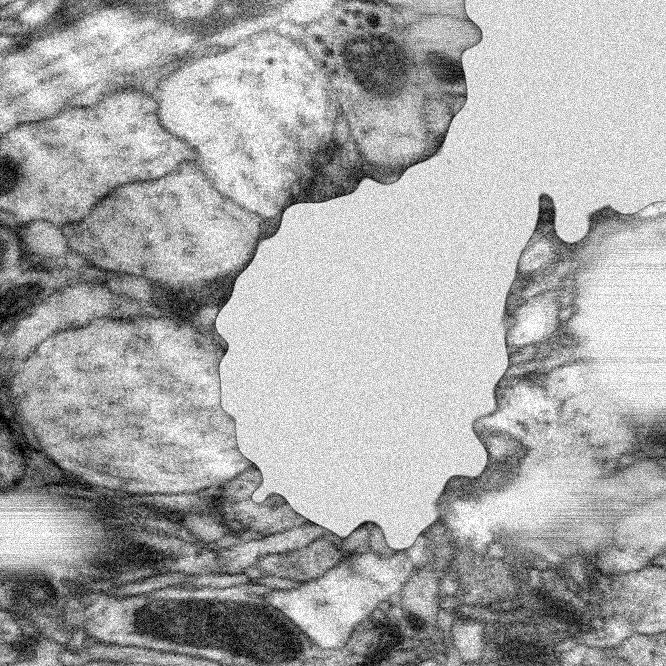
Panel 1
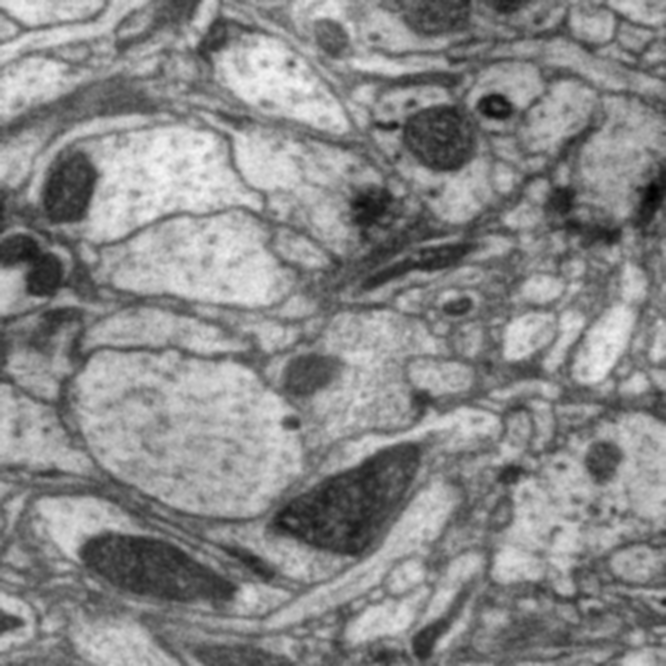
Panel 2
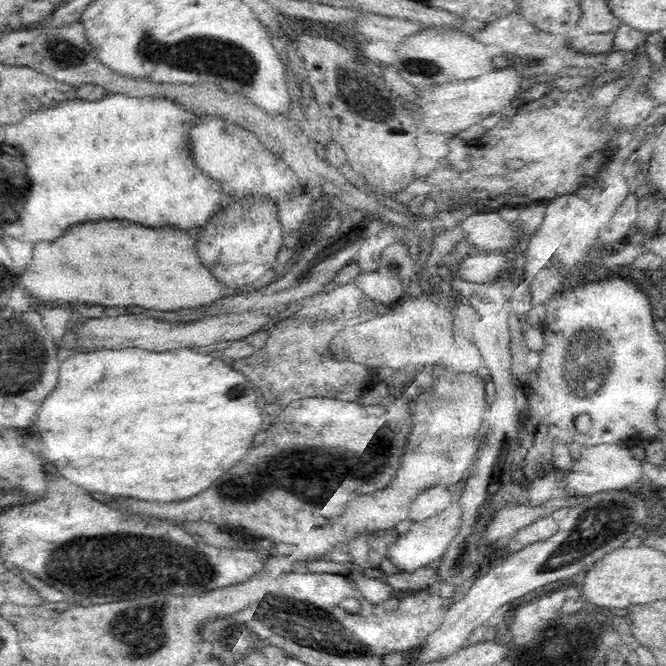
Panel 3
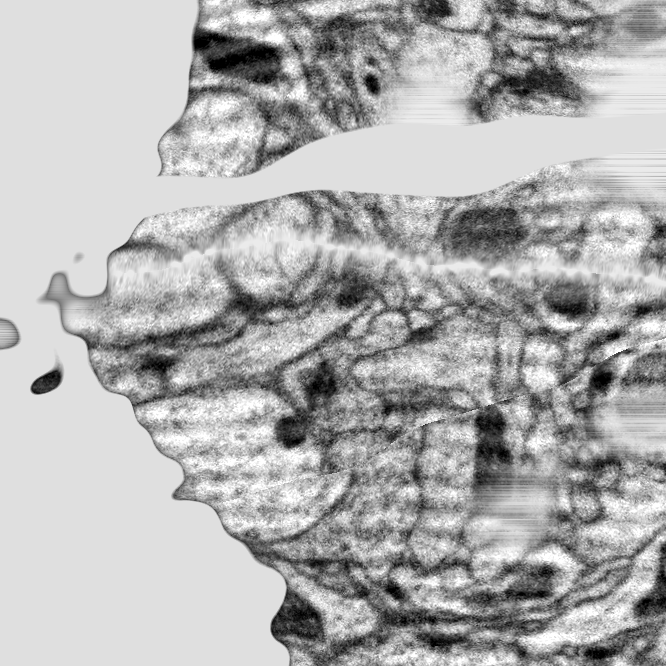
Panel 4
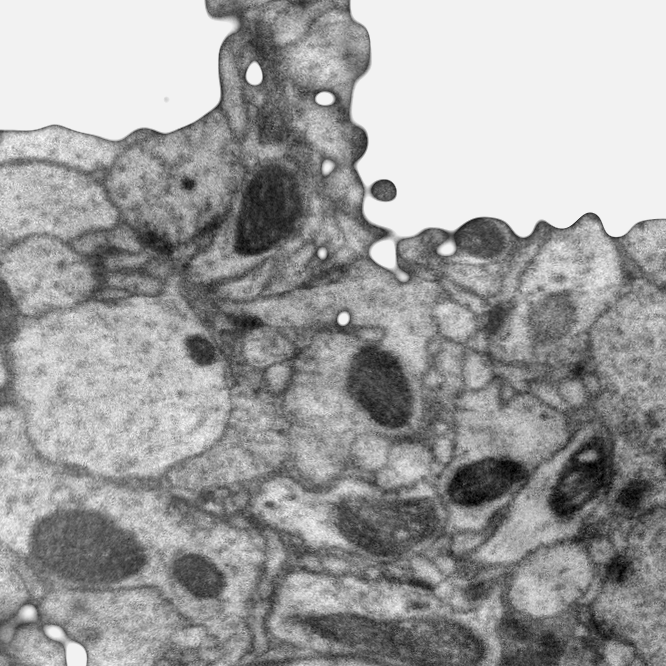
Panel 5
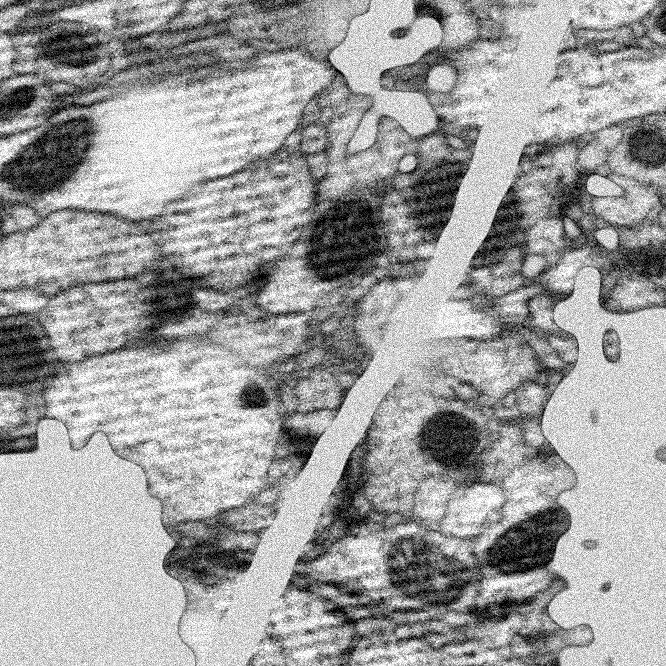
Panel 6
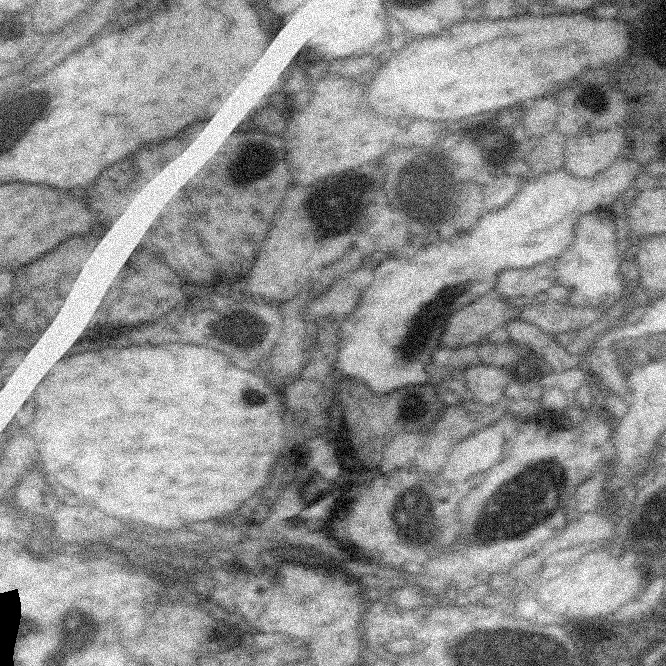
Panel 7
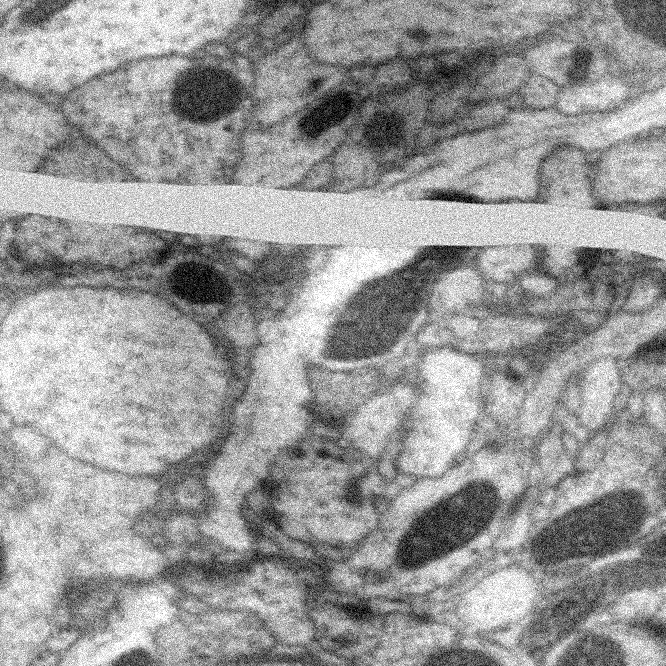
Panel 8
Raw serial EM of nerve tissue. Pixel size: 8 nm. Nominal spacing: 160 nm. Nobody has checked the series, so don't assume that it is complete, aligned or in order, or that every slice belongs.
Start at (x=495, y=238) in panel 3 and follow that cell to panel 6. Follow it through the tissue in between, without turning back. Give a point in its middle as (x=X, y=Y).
(x=546, y=240)

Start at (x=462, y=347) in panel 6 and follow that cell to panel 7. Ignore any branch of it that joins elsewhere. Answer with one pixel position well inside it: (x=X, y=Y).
(x=487, y=314)

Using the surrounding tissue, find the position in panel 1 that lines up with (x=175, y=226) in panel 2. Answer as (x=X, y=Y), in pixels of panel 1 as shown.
(x=119, y=194)

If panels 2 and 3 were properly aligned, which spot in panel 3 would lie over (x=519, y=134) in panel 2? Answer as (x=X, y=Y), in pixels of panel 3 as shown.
(x=456, y=105)

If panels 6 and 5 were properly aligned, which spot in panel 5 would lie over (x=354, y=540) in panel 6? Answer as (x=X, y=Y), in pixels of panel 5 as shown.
(x=281, y=479)

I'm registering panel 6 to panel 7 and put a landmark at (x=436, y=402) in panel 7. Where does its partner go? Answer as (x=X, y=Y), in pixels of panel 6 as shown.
(x=474, y=435)

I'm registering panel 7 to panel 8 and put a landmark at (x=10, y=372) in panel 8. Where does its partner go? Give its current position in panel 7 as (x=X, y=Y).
(x=59, y=449)

